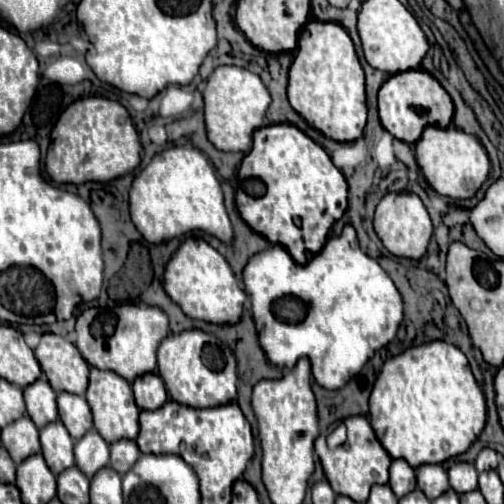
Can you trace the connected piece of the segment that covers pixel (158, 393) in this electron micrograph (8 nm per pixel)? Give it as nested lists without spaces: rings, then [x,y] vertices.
[[[147,373],[133,381],[135,403],[139,409],[159,409],[167,401],[167,389],[159,375]]]

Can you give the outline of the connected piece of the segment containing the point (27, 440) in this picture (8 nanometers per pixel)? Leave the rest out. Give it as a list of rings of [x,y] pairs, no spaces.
[[[23,415],[21,419],[3,427],[1,429],[1,441],[17,465],[31,455],[41,453],[39,429],[33,425],[29,415]]]

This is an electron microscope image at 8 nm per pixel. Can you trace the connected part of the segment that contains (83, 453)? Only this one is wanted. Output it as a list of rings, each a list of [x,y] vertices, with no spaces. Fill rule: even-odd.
[[[91,429],[75,443],[75,465],[87,475],[93,477],[99,469],[109,463],[109,443]]]

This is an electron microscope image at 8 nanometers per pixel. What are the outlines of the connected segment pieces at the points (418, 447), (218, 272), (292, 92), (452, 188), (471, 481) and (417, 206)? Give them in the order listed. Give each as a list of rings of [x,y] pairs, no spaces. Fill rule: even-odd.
[[[429,341],[387,359],[369,399],[369,421],[381,445],[393,459],[405,459],[411,467],[425,463],[443,463],[455,455],[465,453],[483,431],[485,419],[485,397],[471,373],[467,357],[461,353],[461,349],[445,341]]]
[[[199,237],[185,239],[175,251],[171,261],[167,263],[163,287],[167,295],[183,309],[185,315],[215,325],[239,323],[243,315],[243,305],[247,301],[247,293],[237,285],[229,263],[223,259],[221,253],[217,253],[209,243]]]
[[[309,21],[301,29],[287,95],[291,107],[327,139],[345,143],[363,137],[367,125],[365,73],[349,33],[339,23]]]
[[[449,125],[447,129],[439,127],[427,127],[421,135],[421,139],[415,143],[415,157],[417,163],[429,181],[429,185],[445,197],[451,199],[469,199],[473,197],[481,185],[489,177],[489,157],[483,149],[483,145],[477,141],[477,137]]]
[[[455,463],[449,469],[449,485],[461,495],[477,489],[477,469],[471,463]]]
[[[409,191],[385,195],[377,205],[373,225],[375,225],[379,239],[383,241],[385,249],[397,257],[407,257],[407,259],[421,259],[425,255],[429,239],[433,235],[431,219],[429,219],[429,213],[427,213],[423,201],[415,193],[409,193]]]

